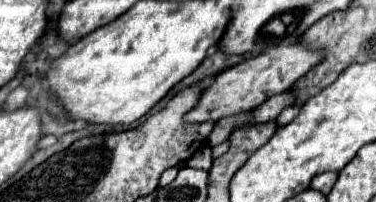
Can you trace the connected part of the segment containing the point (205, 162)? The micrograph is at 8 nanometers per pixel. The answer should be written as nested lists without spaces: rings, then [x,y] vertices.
[[[205,145],[199,149],[199,153],[195,153],[189,161],[187,161],[189,167],[197,167],[197,169],[205,169],[209,171],[211,165],[213,165],[213,157],[211,157],[211,147]]]

